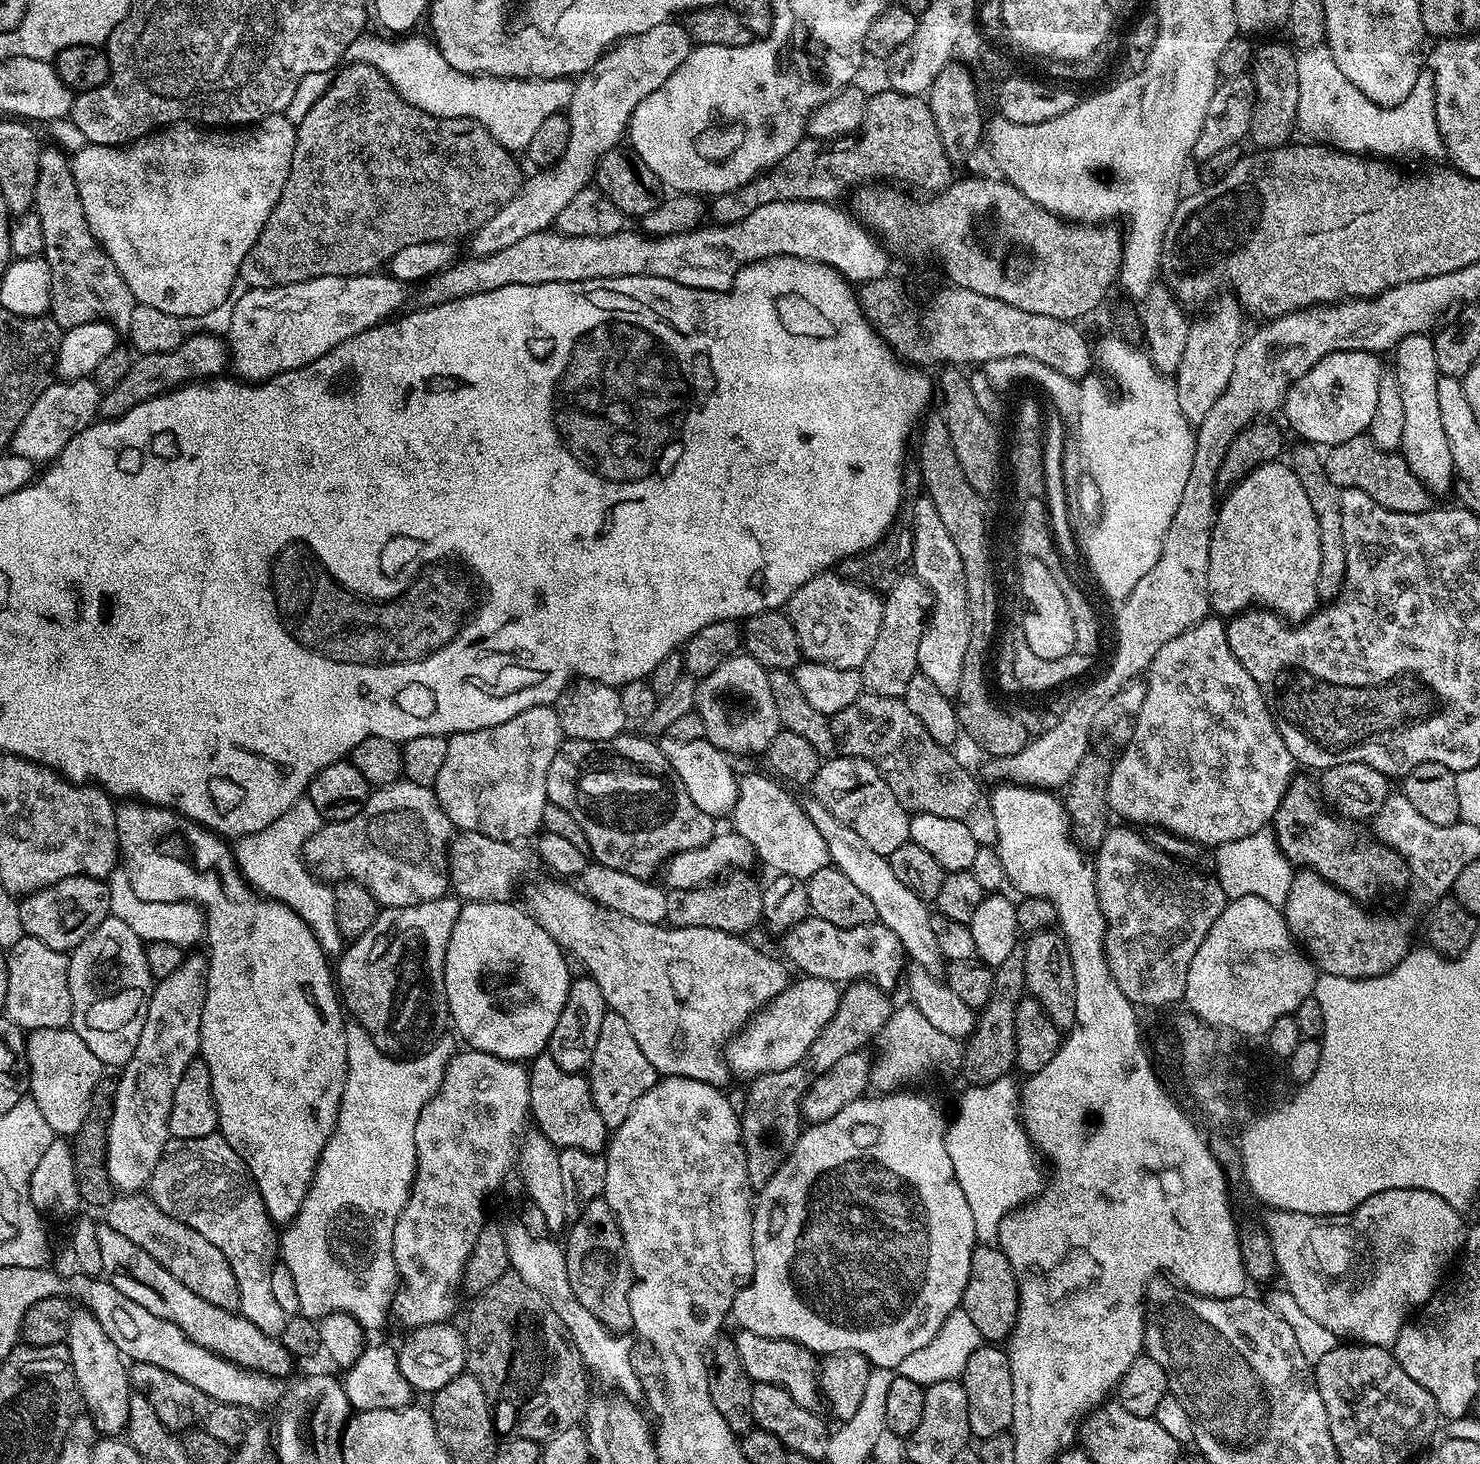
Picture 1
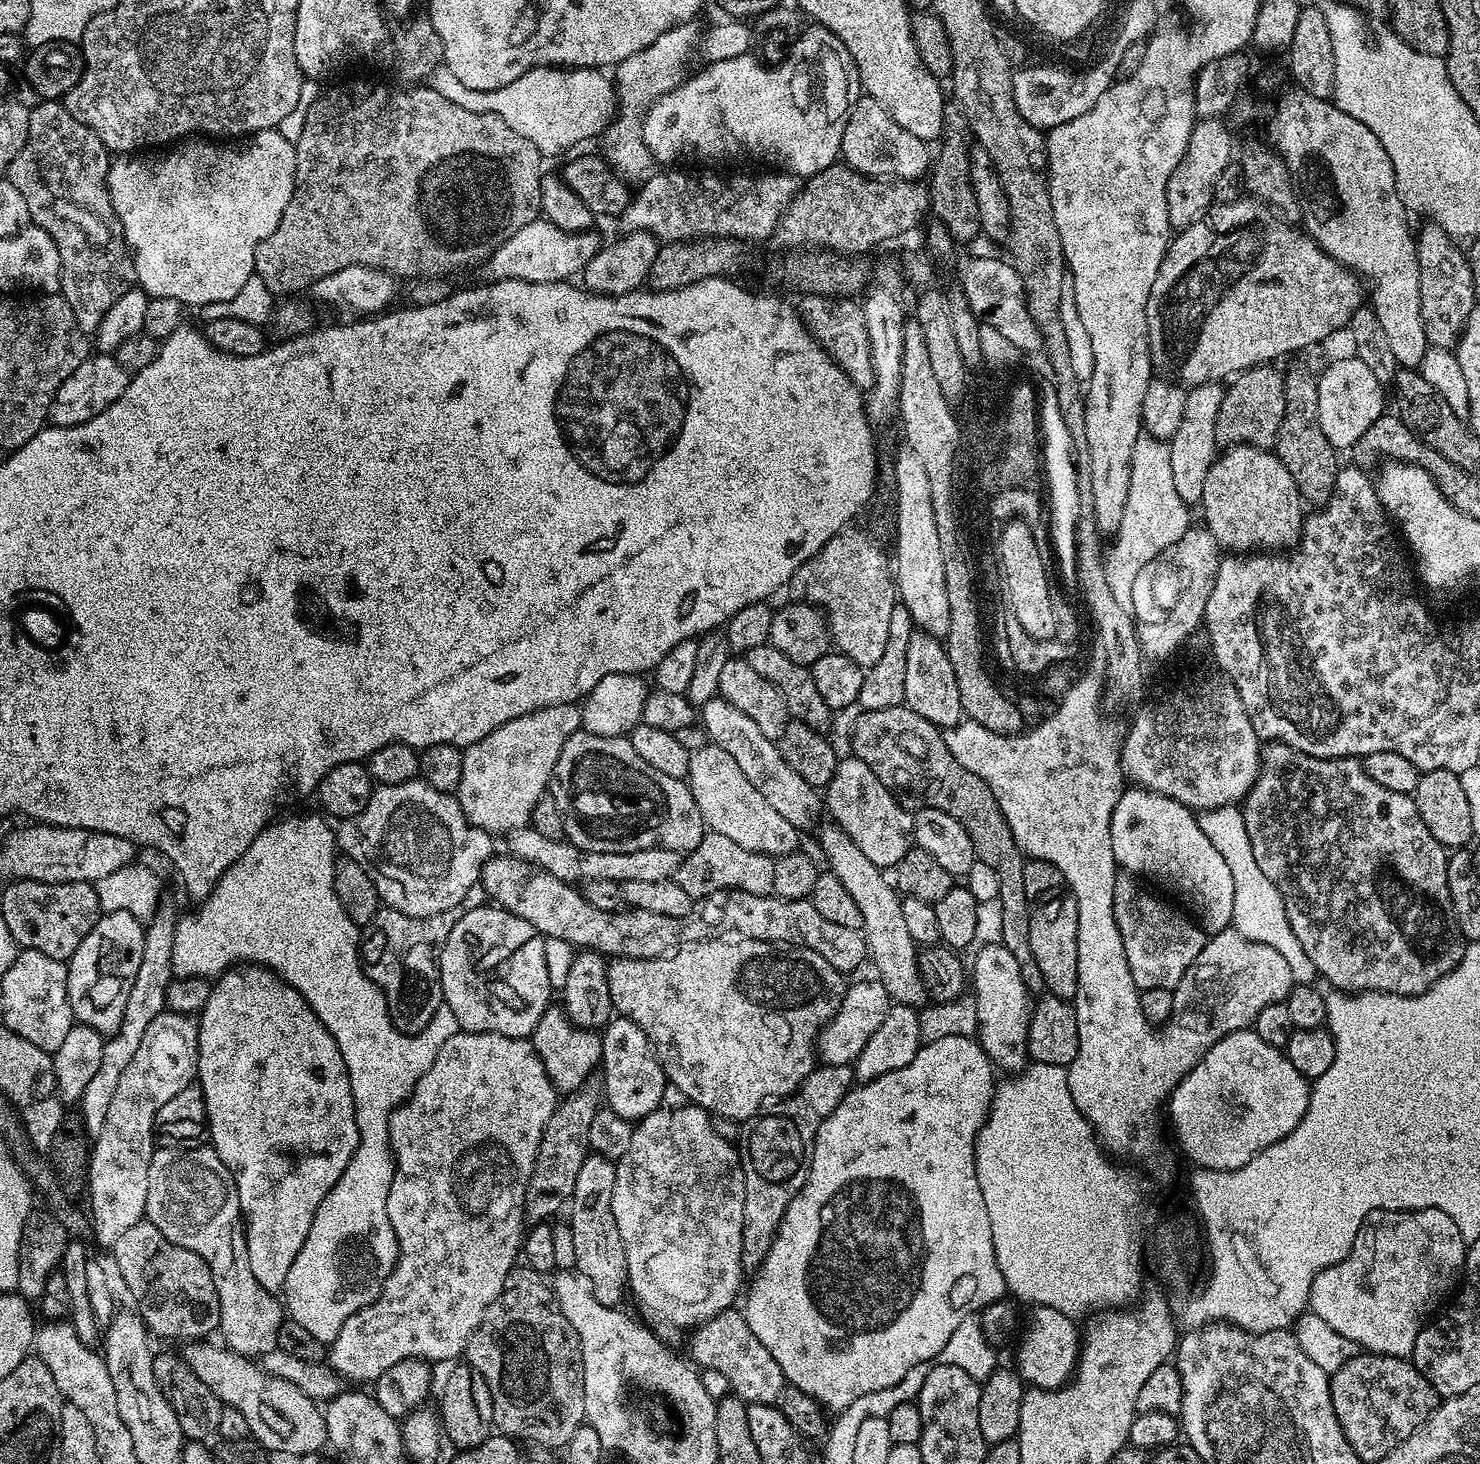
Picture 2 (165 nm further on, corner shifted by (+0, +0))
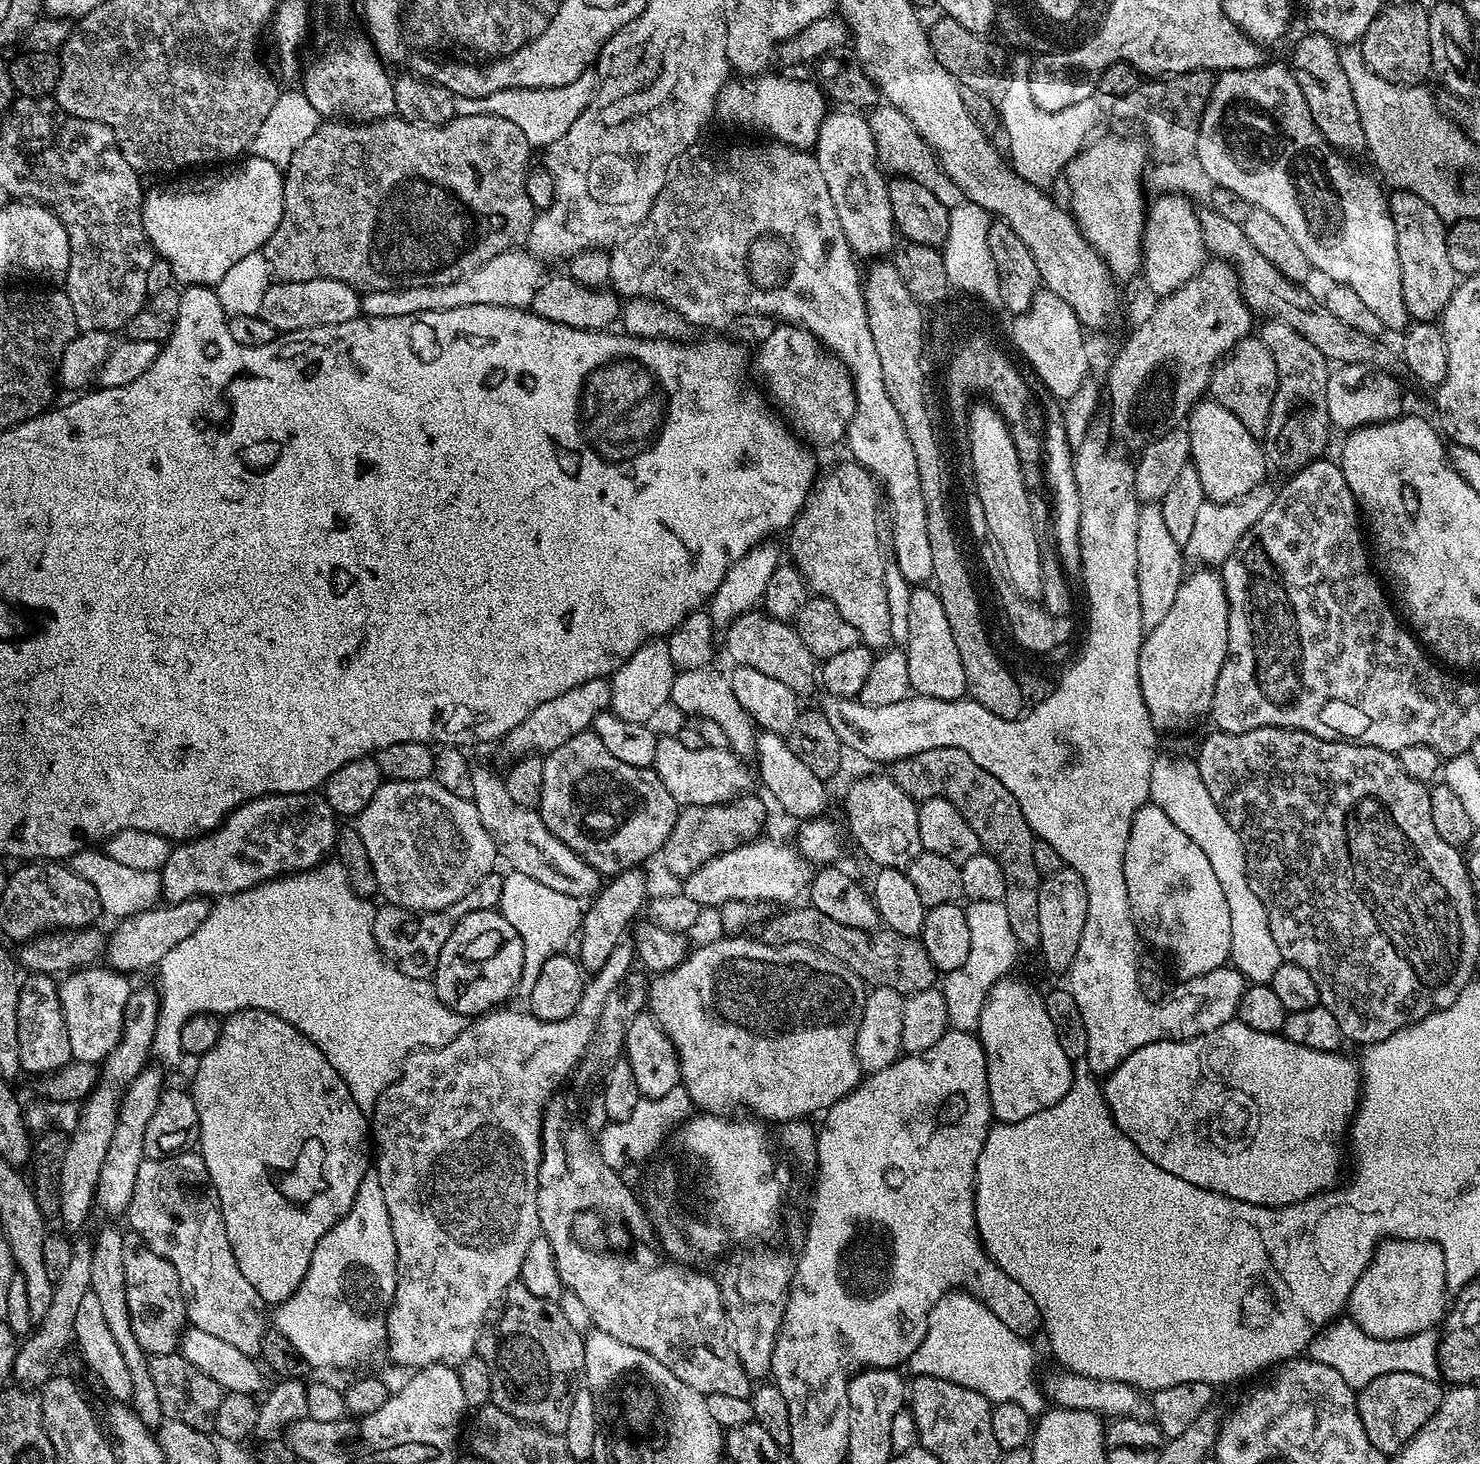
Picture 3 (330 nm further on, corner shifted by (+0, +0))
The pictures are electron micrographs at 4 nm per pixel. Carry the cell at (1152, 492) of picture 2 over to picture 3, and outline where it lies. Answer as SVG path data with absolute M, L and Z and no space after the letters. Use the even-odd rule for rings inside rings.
M1148 502L1143 505L1138 514L1138 594L1142 610L1142 626L1145 630L1152 629L1170 611L1174 598L1178 595L1179 586L1186 577L1186 561L1182 555L1181 545L1170 538L1170 530L1162 518L1159 503Z

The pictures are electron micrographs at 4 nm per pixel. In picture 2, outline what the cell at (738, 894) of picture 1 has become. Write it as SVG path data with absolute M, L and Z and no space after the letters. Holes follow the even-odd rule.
M708 830L705 831L702 842L698 842L698 846L694 846L694 850L681 859L674 879L693 900L700 900L723 888L771 896L774 893L774 859L765 852L755 852L746 850L746 846L738 846L738 842L726 838L726 834Z

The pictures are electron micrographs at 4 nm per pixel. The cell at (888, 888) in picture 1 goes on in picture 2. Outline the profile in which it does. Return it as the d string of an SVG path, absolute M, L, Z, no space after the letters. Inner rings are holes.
M719 695L703 704L698 712L698 720L708 733L709 741L722 746L722 750L726 750L726 754L738 762L738 770L750 778L750 786L754 786L754 790L758 790L758 794L762 794L762 798L766 798L766 802L770 802L770 806L774 806L774 810L778 810L786 822L793 824L797 830L804 830L816 812L818 792L808 785L806 778L786 766L786 758L782 758L776 749L776 741L766 738L766 734L758 730L758 725L747 714L742 714L738 706L730 706L730 702Z

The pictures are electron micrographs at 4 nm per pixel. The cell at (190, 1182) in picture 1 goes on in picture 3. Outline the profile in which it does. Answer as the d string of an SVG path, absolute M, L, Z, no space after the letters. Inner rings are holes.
M189 1150L180 1152L177 1156L168 1156L165 1160L149 1160L145 1158L138 1166L138 1176L134 1178L134 1194L130 1198L130 1206L126 1213L126 1221L133 1233L139 1236L142 1243L150 1250L154 1250L154 1254L158 1254L162 1258L166 1258L166 1262L170 1262L170 1266L174 1266L174 1270L180 1279L180 1285L184 1291L184 1299L188 1305L188 1324L198 1330L206 1330L206 1334L214 1334L218 1338L222 1338L225 1342L230 1342L230 1346L234 1346L237 1350L242 1350L242 1354L253 1358L259 1357L260 1347L262 1346L262 1338L265 1332L270 1328L270 1316L266 1311L264 1299L258 1294L258 1290L254 1290L254 1286L250 1286L250 1282L246 1282L246 1278L242 1278L242 1270L238 1270L238 1262L234 1258L234 1254L230 1250L230 1242L226 1238L226 1226L222 1222L222 1210L218 1202L218 1190L214 1190L210 1174L206 1170L206 1162L195 1151Z

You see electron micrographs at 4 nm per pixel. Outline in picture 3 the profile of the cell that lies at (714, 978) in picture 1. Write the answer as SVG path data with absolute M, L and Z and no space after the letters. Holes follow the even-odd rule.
M732 934L728 940L716 940L713 944L693 947L687 958L674 970L651 977L648 985L648 1007L652 1017L660 1023L670 1042L676 1047L680 1063L680 1084L689 1092L693 1105L704 1114L732 1114L735 1108L749 1108L751 1115L765 1121L799 1120L811 1117L811 1112L823 1113L846 1098L860 1084L862 1073L856 1060L858 1026L862 1022L866 985L842 962L830 958L826 953L805 944L766 944L759 938L743 940L740 934Z

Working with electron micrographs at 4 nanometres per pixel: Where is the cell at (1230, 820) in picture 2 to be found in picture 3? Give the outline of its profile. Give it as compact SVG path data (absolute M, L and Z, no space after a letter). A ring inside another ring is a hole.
M1164 754L1157 755L1154 770L1150 770L1149 801L1156 804L1168 818L1196 843L1206 854L1214 875L1222 886L1222 894L1226 894L1226 902L1230 905L1230 957L1231 967L1238 969L1245 981L1253 984L1271 984L1274 972L1282 963L1278 945L1274 943L1274 934L1270 934L1270 922L1258 894L1250 890L1244 847L1230 822L1222 814L1222 810L1210 798L1210 790L1202 782L1200 772L1195 763L1175 764Z

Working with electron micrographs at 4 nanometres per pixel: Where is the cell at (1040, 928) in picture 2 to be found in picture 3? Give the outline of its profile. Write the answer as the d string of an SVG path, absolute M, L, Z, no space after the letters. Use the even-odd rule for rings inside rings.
M1059 868L1054 874L1043 877L1038 890L1038 934L1040 947L1038 955L1052 972L1067 973L1074 962L1074 954L1078 954L1078 942L1082 942L1082 926L1086 926L1086 886L1082 878L1072 868Z

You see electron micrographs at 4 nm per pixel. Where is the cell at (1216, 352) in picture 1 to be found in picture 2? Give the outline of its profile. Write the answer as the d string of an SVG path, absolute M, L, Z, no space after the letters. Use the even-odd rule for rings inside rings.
M1220 382L1189 387L1182 422L1171 440L1167 441L1170 450L1170 470L1174 474L1174 487L1178 490L1178 498L1182 498L1182 502L1189 506L1199 505L1206 483L1206 474L1210 474L1210 466L1218 455L1214 426L1218 426L1218 410L1222 406L1224 390L1225 385Z

